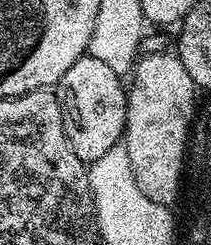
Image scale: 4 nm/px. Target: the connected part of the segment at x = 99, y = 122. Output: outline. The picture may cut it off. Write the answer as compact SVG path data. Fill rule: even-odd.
M87 55L76 59L76 63L64 71L56 86L56 96L68 143L72 143L72 151L76 151L80 160L89 163L100 159L100 155L108 155L108 151L123 140L127 92L123 78L95 57Z

